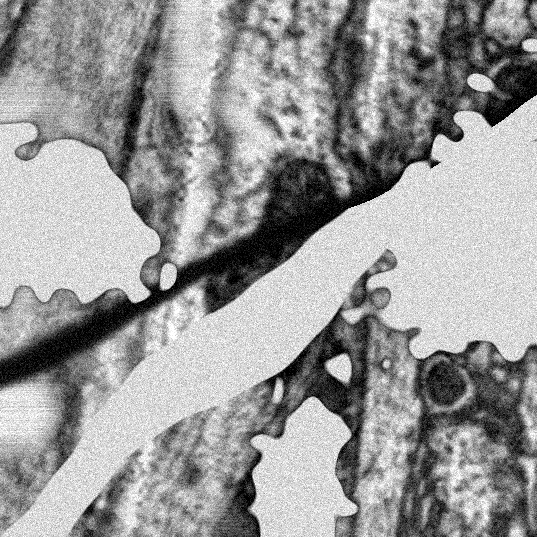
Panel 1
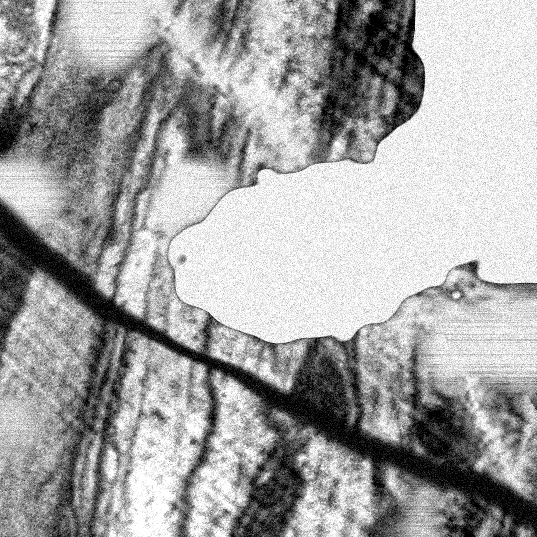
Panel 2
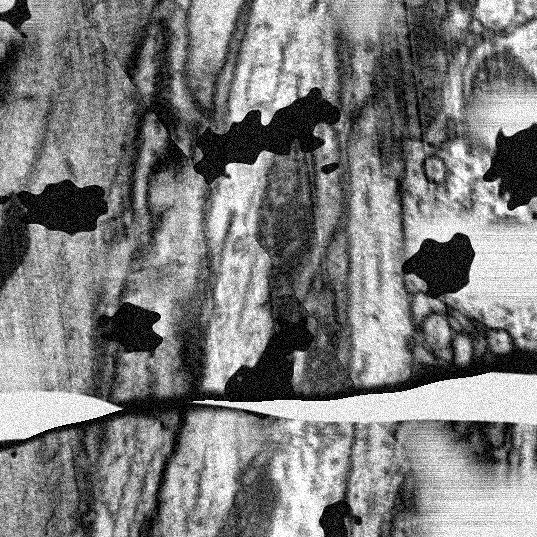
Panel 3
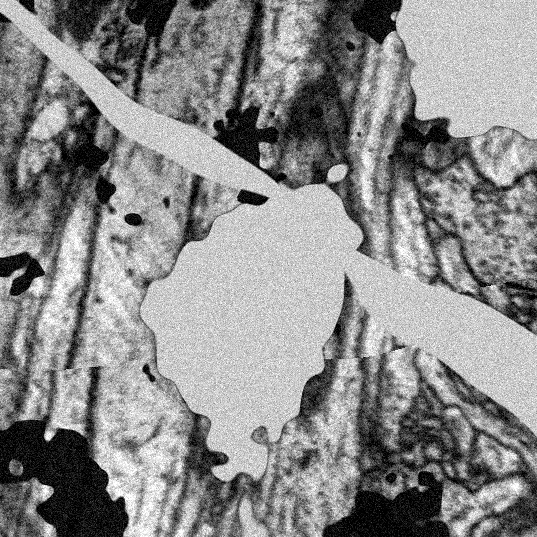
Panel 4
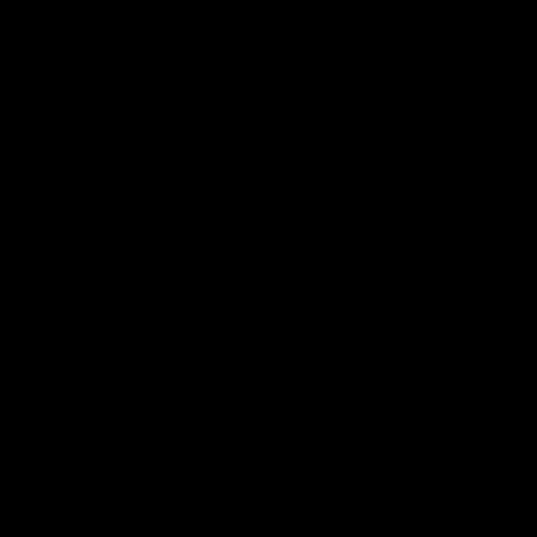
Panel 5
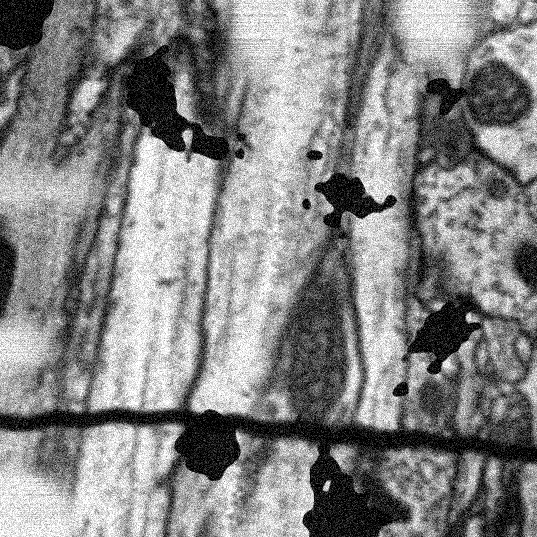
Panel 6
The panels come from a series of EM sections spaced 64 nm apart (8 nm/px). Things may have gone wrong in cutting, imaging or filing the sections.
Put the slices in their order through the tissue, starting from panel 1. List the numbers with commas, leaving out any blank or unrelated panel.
1, 3, 2, 6, 4

